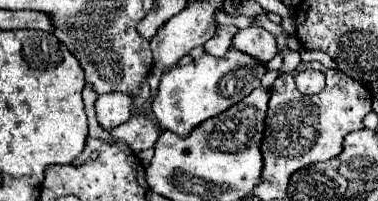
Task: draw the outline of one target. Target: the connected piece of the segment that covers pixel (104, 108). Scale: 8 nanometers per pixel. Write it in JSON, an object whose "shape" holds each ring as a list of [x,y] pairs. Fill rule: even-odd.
{"shape":[[[104,93],[96,99],[96,115],[102,129],[112,129],[130,119],[132,99],[126,93]]]}

